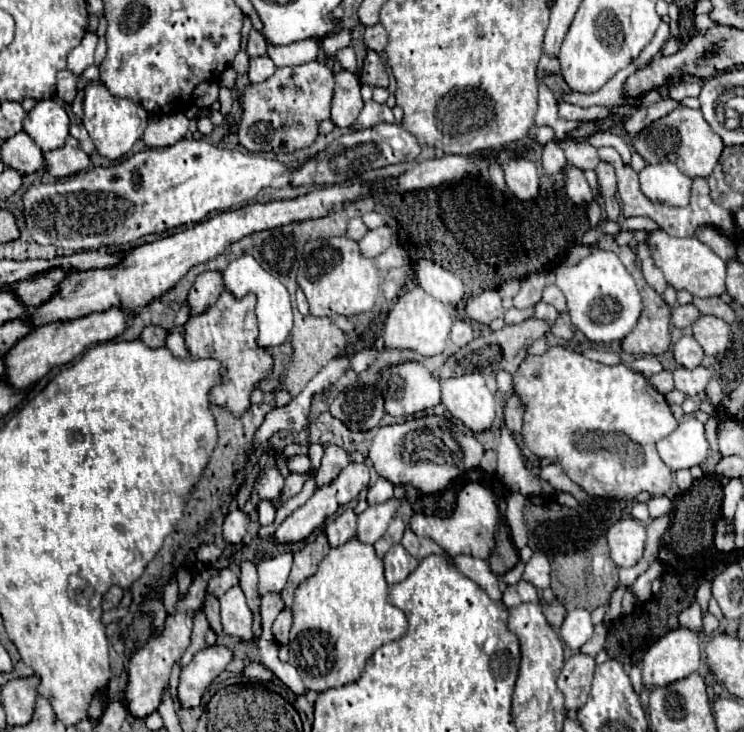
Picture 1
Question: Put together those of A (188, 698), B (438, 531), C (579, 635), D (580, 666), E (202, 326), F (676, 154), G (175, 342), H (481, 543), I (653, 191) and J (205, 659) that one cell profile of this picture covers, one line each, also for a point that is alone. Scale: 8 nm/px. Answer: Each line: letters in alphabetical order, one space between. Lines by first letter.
A J
B H
C
D
E
F
G
I

